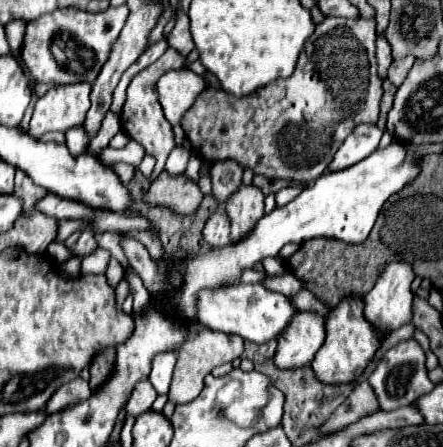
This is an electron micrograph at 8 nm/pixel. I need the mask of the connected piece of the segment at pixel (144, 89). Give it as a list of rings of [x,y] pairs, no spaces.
[[[169,47],[153,65],[149,65],[145,71],[141,71],[137,77],[133,77],[133,81],[131,81],[129,89],[127,89],[127,101],[125,101],[125,107],[123,107],[123,113],[121,113],[121,127],[123,127],[125,133],[129,133],[131,139],[135,139],[137,143],[141,143],[145,147],[147,155],[155,157],[157,163],[155,163],[151,181],[157,179],[157,175],[163,171],[165,161],[167,161],[171,149],[175,147],[173,131],[171,131],[171,125],[167,123],[167,119],[165,119],[165,115],[161,111],[157,91],[155,91],[155,83],[165,71],[181,69],[183,63],[185,63],[185,57],[181,57],[173,47]]]

